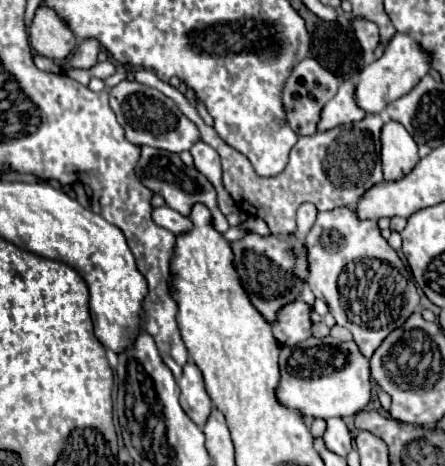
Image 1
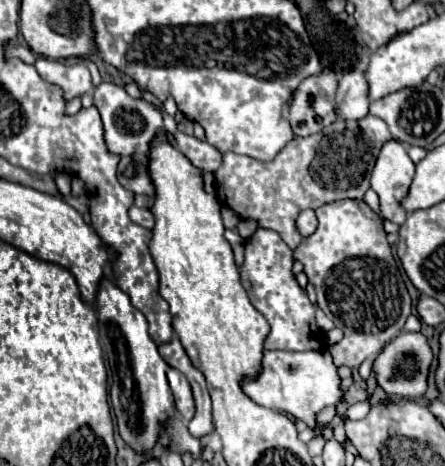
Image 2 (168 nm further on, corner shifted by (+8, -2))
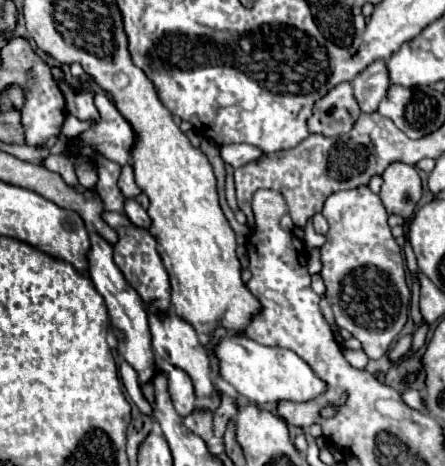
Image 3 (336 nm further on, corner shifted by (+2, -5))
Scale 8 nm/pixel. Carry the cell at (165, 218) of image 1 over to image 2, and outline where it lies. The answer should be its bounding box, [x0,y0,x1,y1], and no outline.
[130,207,154,229]

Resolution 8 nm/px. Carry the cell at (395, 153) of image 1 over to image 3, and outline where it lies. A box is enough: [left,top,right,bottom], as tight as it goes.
[380,162,422,218]

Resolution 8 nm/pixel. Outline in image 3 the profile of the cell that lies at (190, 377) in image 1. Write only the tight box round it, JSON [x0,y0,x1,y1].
[167,368,194,418]

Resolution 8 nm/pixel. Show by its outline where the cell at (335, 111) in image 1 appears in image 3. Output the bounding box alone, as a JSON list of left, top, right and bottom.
[352,60,390,112]

